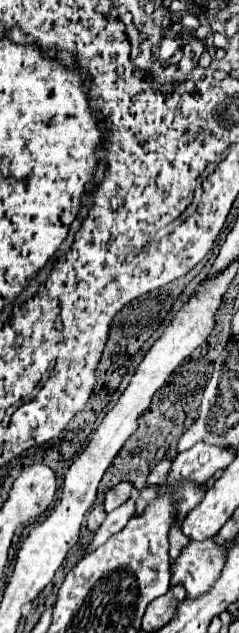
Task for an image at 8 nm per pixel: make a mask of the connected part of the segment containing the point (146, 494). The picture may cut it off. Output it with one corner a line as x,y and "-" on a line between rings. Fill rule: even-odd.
148,486
140,492
140,498
136,502
136,514
140,514
140,510
144,510
144,506
148,506
148,502
152,502
152,498
156,498
158,494
158,486

